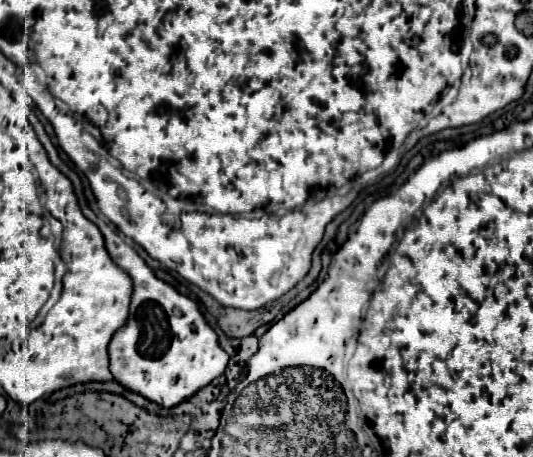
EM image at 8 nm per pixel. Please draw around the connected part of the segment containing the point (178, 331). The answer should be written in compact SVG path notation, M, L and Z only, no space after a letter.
M47 142L43 146L49 154L49 160L67 178L71 178L85 216L99 226L101 234L105 236L105 246L115 264L119 264L133 278L129 320L109 344L111 374L127 390L141 394L143 398L163 408L173 408L181 402L187 402L193 394L197 394L197 390L205 388L213 378L221 376L225 372L225 366L229 364L229 354L219 346L217 332L207 324L197 302L179 294L171 284L159 280L145 264L145 260L129 244L125 244L113 228L109 228L95 212L89 210L87 200L83 198L85 192L79 174L59 158L53 142Z

